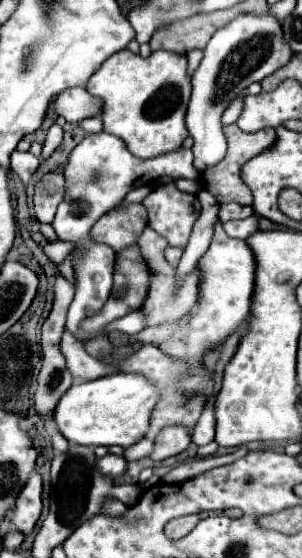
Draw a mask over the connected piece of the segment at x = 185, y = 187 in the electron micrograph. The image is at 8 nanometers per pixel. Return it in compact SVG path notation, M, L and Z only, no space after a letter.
M176 179L174 183L176 183L176 187L178 187L180 191L194 193L194 195L196 195L196 193L202 189L202 183L200 183L200 181L190 181L190 179Z

